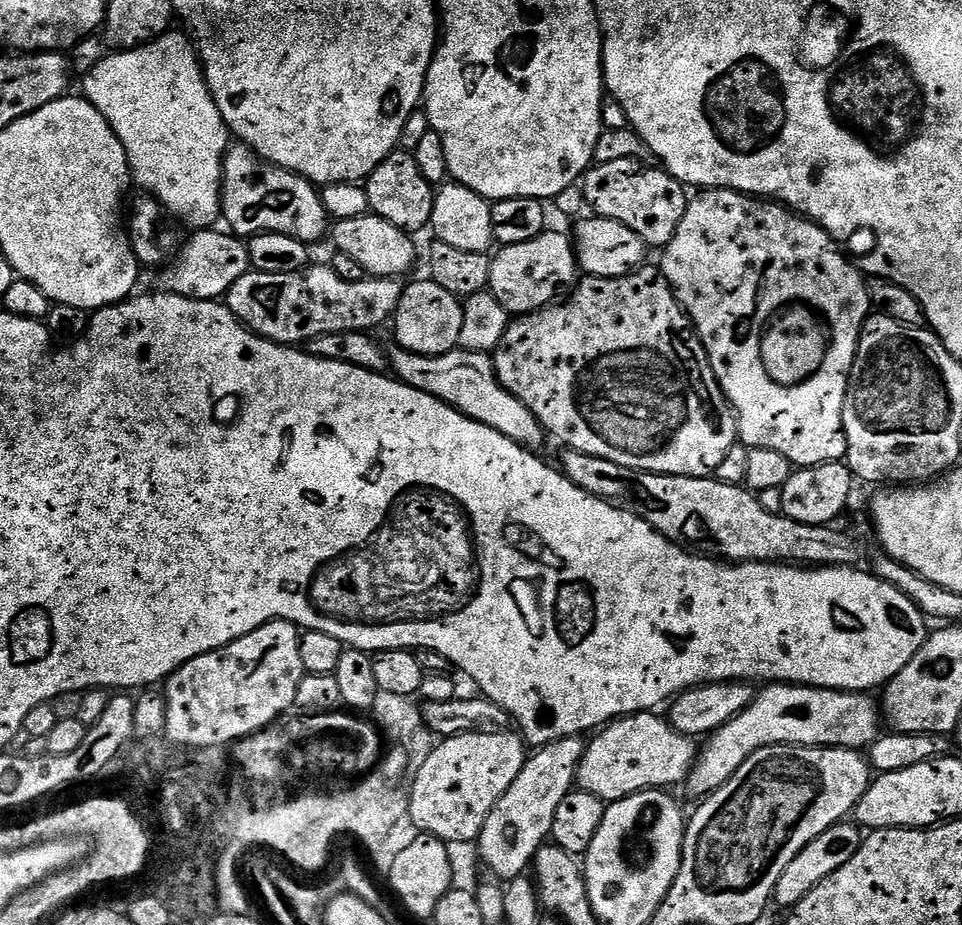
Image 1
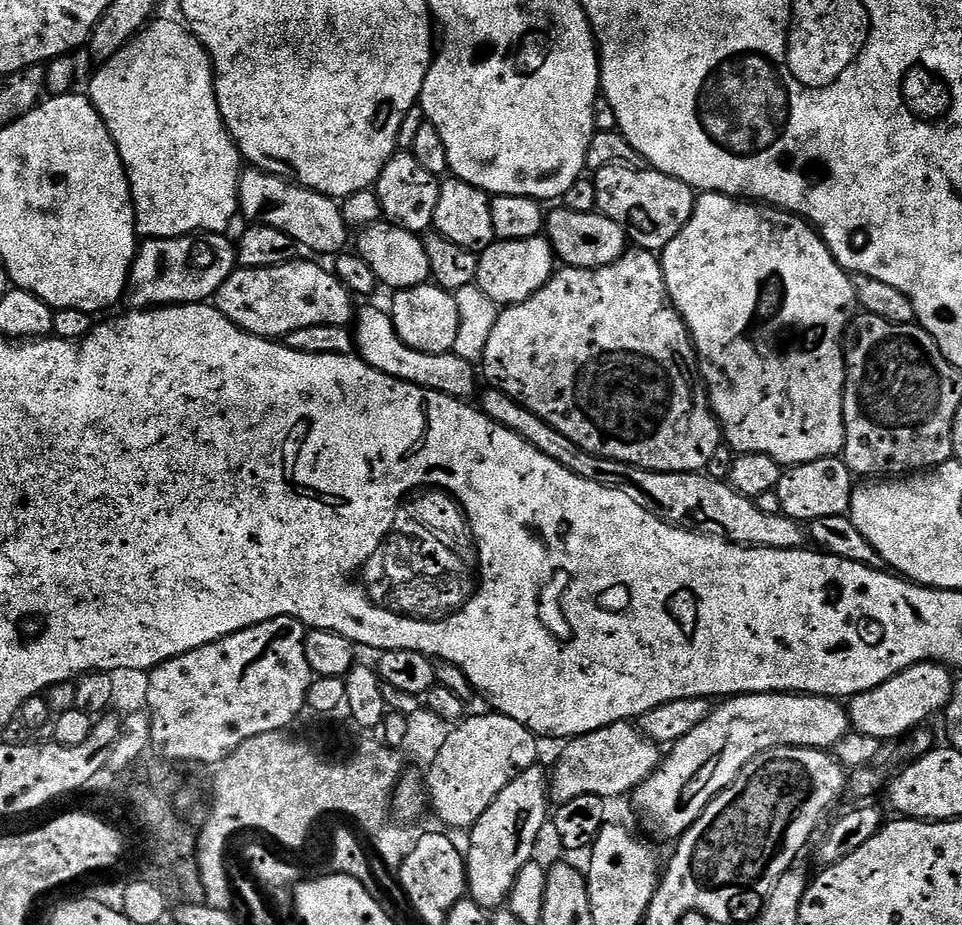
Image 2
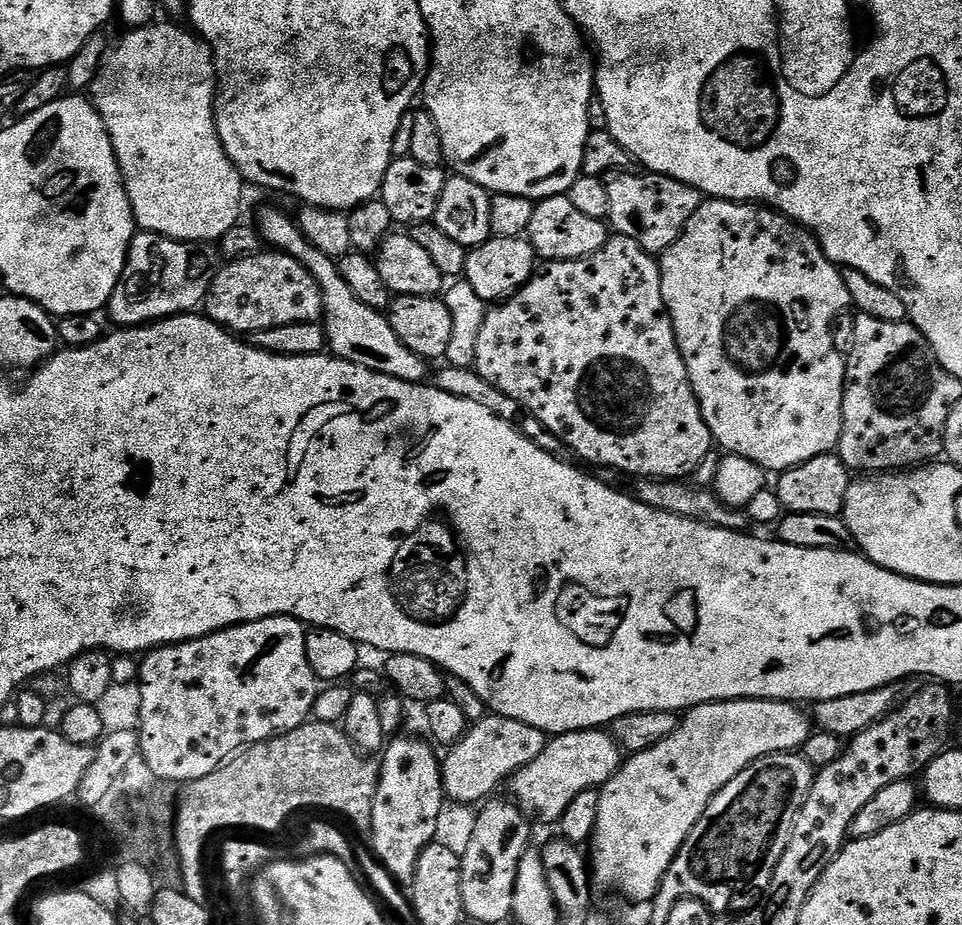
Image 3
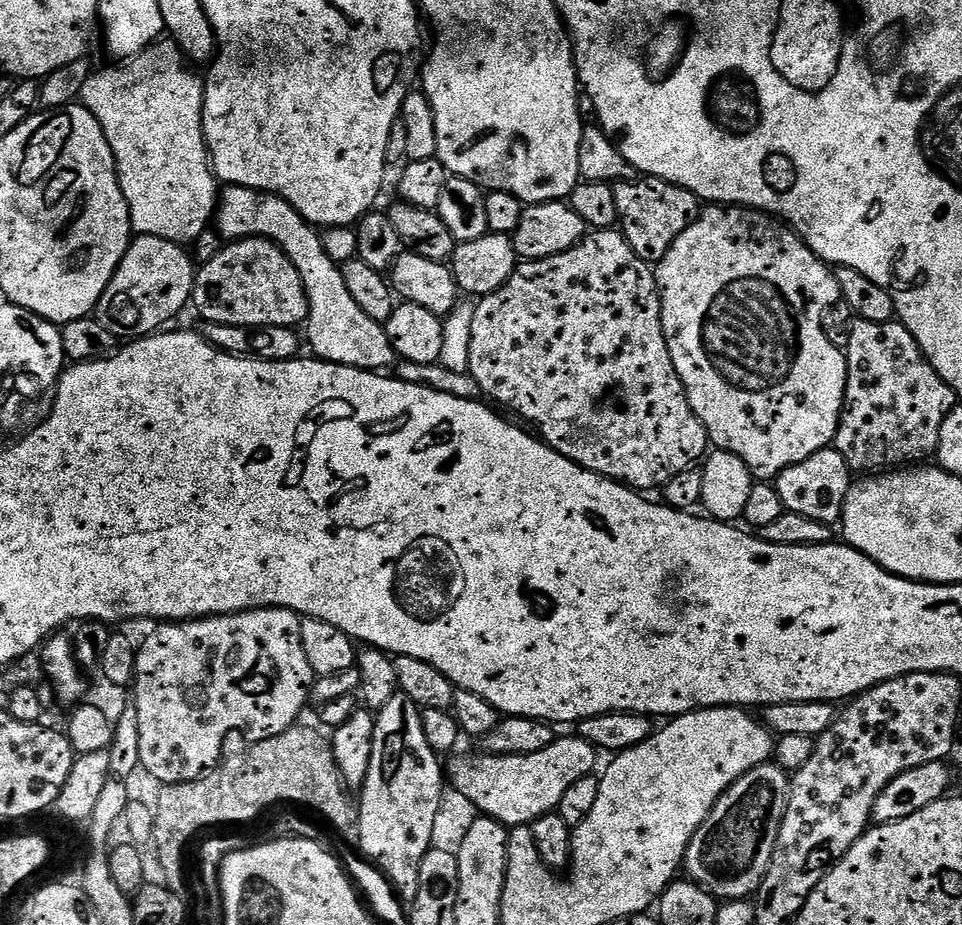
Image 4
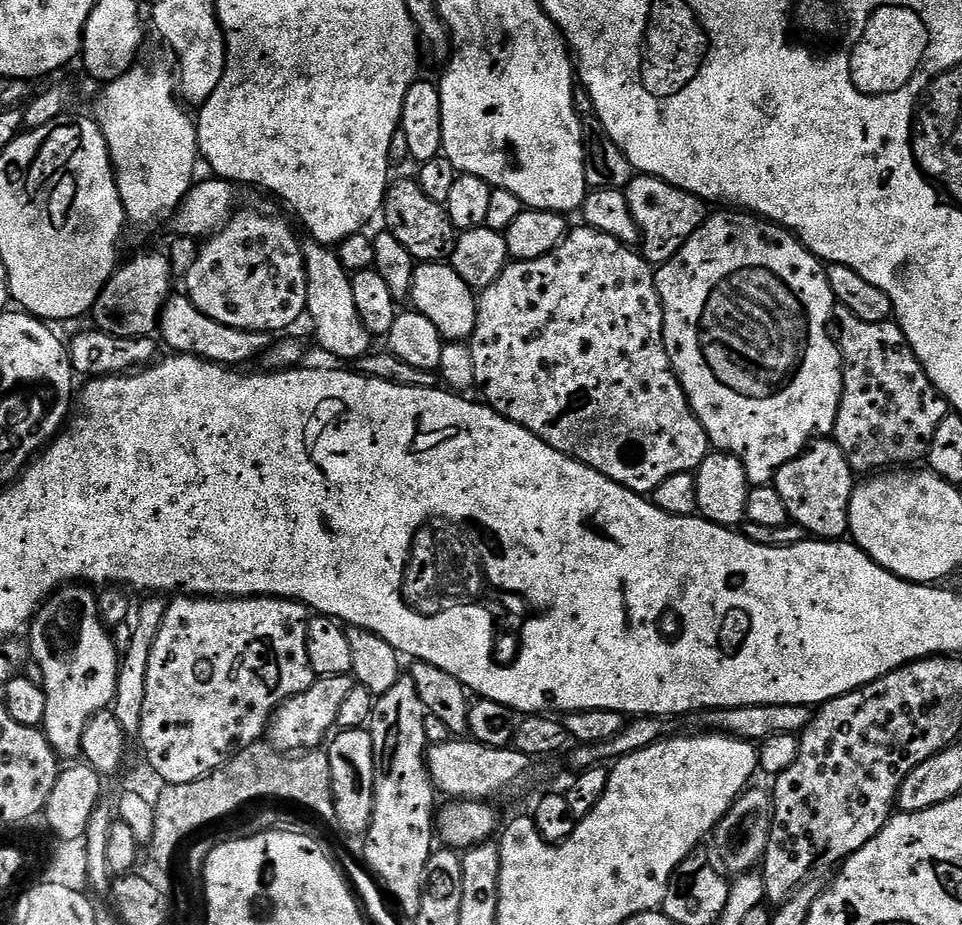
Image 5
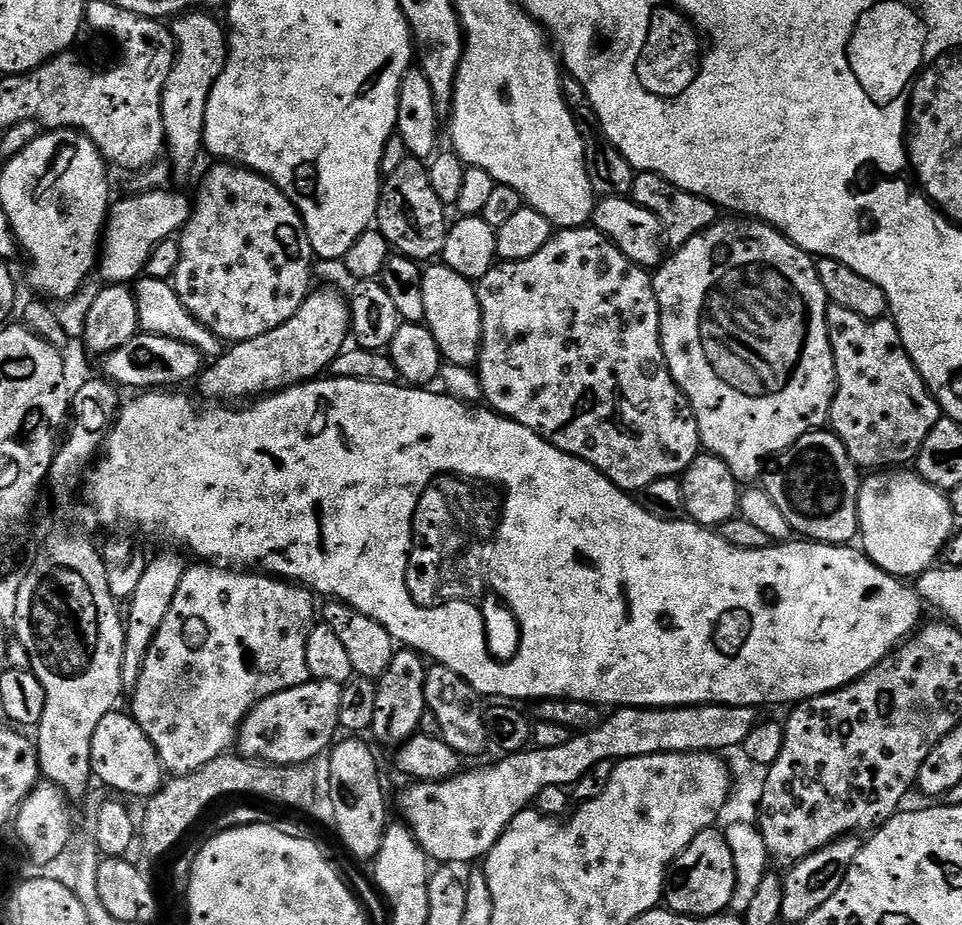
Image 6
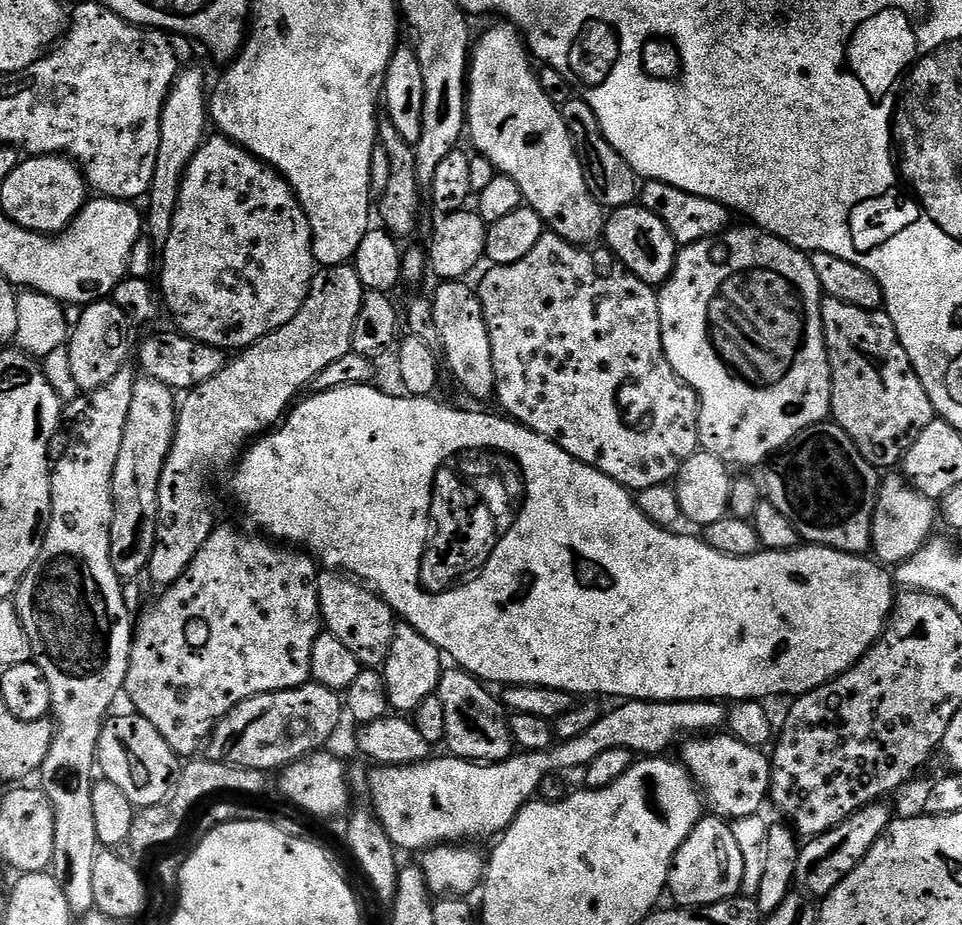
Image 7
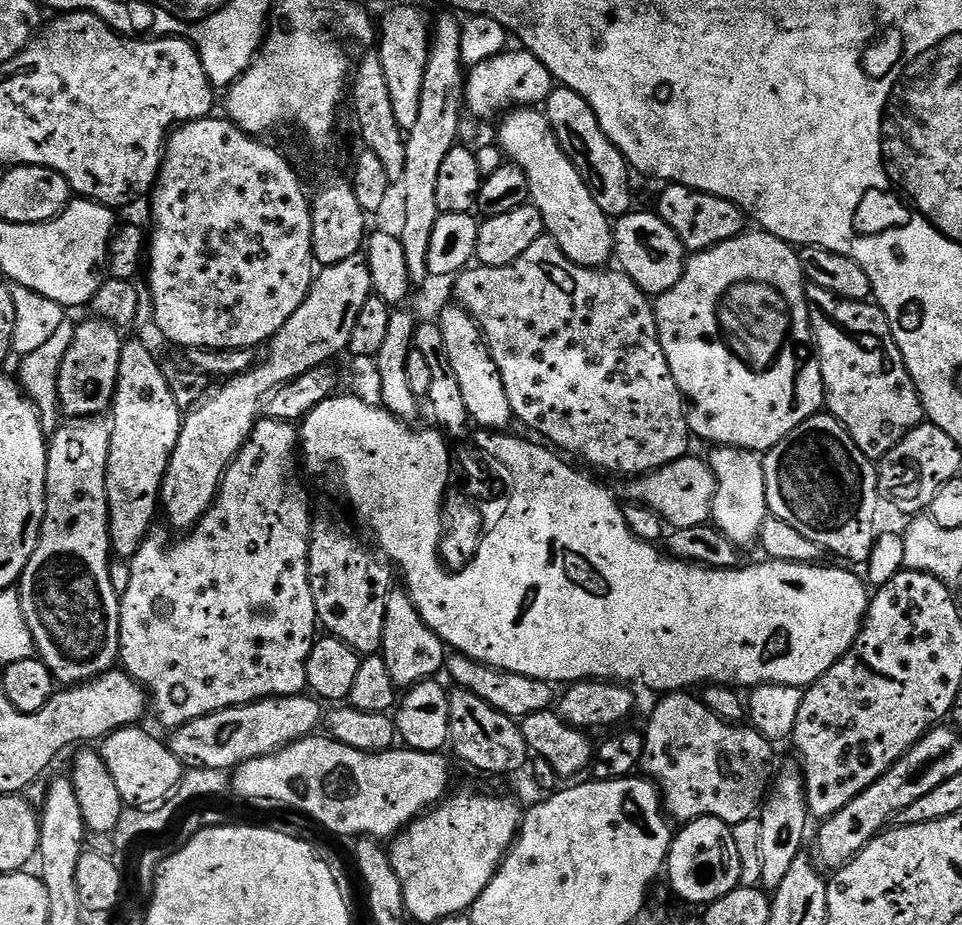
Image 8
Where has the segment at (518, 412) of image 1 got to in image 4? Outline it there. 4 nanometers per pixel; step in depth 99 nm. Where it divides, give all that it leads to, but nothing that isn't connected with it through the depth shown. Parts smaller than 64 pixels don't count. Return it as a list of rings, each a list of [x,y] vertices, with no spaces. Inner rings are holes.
[[[225,187],[214,218],[214,228],[228,242],[260,236],[274,242],[290,258],[308,295],[306,344],[307,347],[308,344],[312,347],[311,355],[315,359],[351,368],[365,368],[367,372],[388,370],[397,363],[398,357],[388,341],[385,325],[374,322],[374,318],[365,314],[362,306],[358,306],[358,302],[350,298],[350,290],[346,290],[346,282],[340,273],[341,265],[335,264],[330,254],[326,254],[323,235],[310,221],[302,218],[302,214],[298,214],[298,210],[290,206],[290,202],[272,192]]]

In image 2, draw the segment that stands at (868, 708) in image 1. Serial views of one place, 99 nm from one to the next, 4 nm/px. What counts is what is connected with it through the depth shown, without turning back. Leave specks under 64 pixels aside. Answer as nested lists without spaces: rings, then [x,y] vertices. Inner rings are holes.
[[[755,692],[749,696],[734,696],[717,703],[712,712],[686,738],[667,749],[659,768],[639,784],[634,793],[636,808],[648,815],[648,820],[664,836],[679,838],[706,810],[706,806],[722,790],[738,778],[742,769],[758,754],[771,748],[835,749],[836,743],[850,731],[848,709],[839,699],[826,696],[805,696],[786,692]]]

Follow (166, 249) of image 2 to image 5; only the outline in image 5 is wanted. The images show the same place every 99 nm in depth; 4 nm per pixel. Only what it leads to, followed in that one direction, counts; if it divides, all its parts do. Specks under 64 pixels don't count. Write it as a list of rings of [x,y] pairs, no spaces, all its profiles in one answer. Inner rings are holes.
[[[163,251],[144,252],[134,257],[129,264],[121,263],[96,299],[95,327],[102,332],[111,332],[113,336],[151,337],[157,331],[160,312],[173,291],[172,283],[172,268]]]

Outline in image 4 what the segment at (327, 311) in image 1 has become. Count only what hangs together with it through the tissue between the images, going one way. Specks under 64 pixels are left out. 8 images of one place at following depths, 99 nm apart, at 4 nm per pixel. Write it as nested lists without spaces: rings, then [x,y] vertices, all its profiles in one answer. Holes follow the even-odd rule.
[[[260,236],[228,242],[223,246],[225,248],[217,256],[210,257],[204,265],[201,263],[196,273],[191,303],[194,308],[196,304],[197,310],[200,311],[201,321],[243,328],[257,328],[258,326],[296,328],[307,321],[308,295],[302,286],[302,278],[280,247]]]

